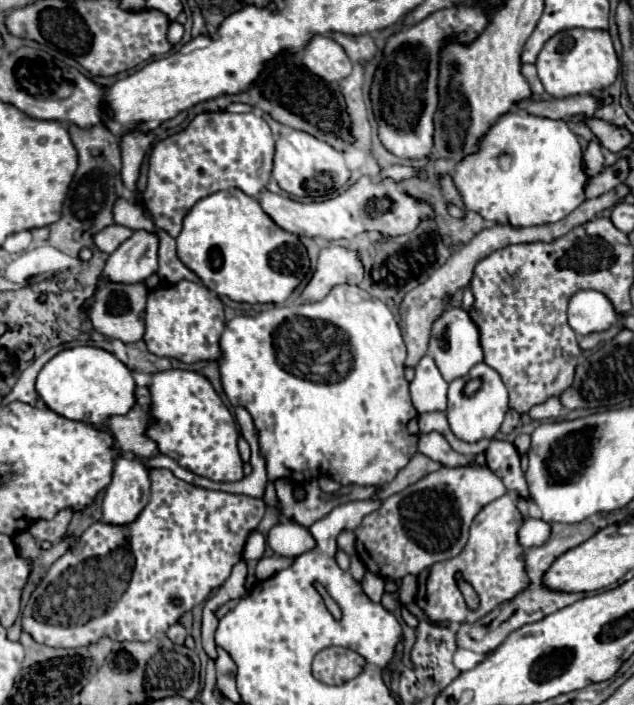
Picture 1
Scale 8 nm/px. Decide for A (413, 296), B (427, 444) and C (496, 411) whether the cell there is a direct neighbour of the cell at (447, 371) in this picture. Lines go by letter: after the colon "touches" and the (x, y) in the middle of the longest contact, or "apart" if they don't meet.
A: touches (432, 327)
B: apart
C: touches (466, 373)

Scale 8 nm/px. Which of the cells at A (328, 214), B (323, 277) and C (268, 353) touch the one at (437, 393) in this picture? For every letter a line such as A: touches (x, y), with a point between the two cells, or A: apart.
A: apart
B: apart
C: touches (411, 400)

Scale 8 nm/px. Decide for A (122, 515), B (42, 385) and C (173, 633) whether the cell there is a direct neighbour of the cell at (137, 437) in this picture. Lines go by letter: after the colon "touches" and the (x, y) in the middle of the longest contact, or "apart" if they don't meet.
A: touches (133, 454)
B: touches (128, 411)
C: apart

